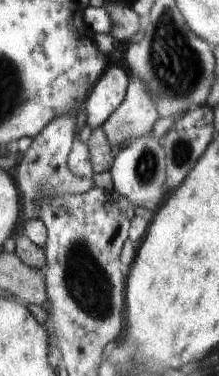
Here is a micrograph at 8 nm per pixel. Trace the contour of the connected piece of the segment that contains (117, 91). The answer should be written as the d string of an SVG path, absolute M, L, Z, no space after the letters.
M119 62L112 63L100 80L92 86L82 109L86 110L85 125L92 131L96 130L122 104L130 84L130 76Z

